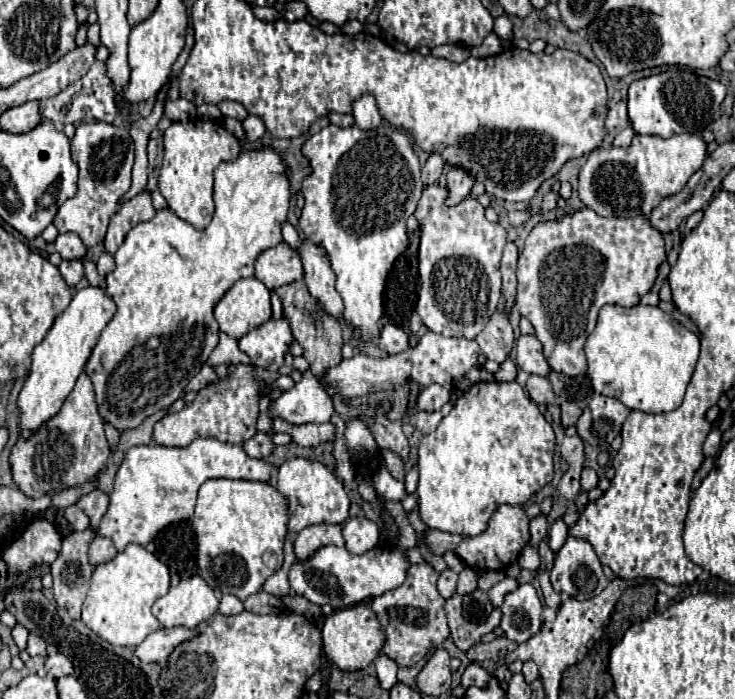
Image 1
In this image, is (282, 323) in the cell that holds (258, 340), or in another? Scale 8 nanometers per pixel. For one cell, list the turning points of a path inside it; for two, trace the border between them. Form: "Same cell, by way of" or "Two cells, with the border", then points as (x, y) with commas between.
Same cell, by way of (262, 343)

